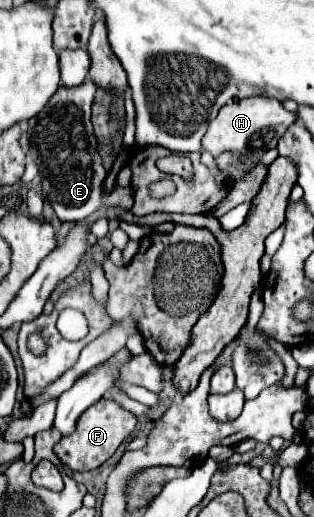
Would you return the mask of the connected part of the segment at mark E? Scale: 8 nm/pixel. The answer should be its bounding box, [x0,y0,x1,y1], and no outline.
[29,79,133,223]

